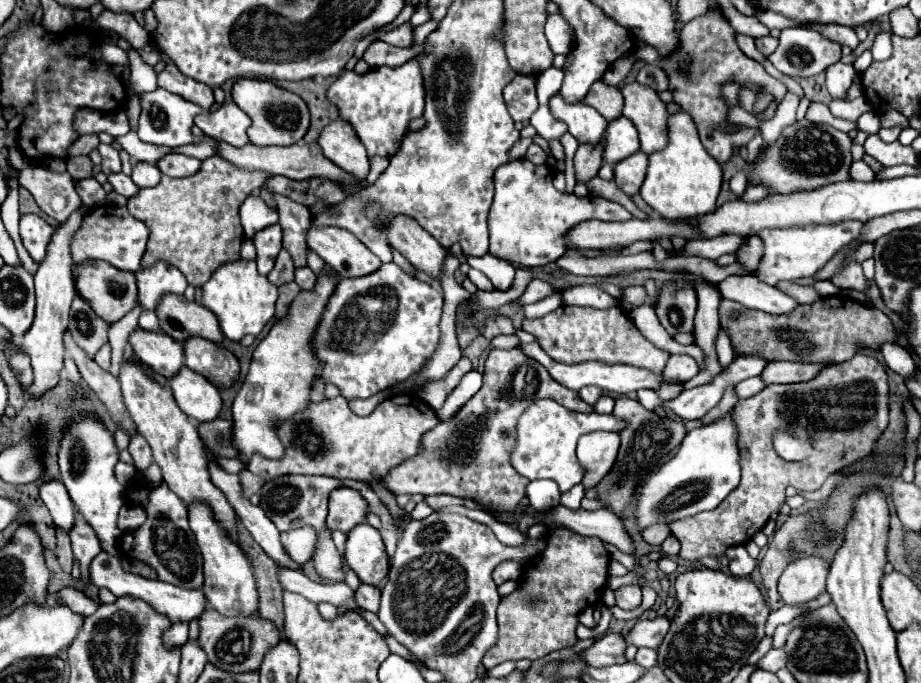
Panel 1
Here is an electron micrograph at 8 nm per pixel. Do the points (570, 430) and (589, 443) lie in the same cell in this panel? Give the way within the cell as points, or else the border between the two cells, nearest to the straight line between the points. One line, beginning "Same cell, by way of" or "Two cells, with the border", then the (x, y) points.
Two cells, with the border (581, 482), (584, 477), (584, 469), (583, 465), (579, 463), (577, 457), (576, 450), (578, 440), (584, 434), (590, 432), (608, 431), (619, 433)

